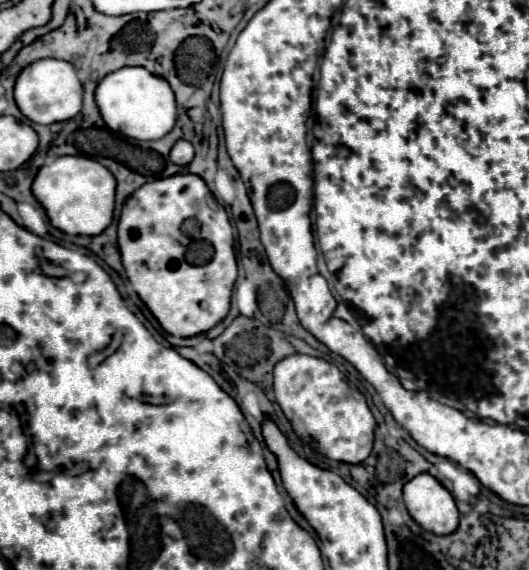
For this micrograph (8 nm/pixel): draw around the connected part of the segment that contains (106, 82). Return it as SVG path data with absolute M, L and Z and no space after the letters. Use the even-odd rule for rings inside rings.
M122 67L106 75L96 89L96 103L104 123L124 137L138 141L154 141L172 131L176 123L176 101L168 81L144 67Z

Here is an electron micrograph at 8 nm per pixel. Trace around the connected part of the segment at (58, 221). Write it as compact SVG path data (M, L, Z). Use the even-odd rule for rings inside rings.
M58 157L50 165L40 167L32 193L46 209L50 223L68 235L100 235L114 217L114 175L90 157Z

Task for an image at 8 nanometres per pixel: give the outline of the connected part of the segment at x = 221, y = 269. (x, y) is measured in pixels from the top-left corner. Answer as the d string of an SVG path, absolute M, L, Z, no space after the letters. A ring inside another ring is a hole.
M180 173L142 185L132 197L126 199L118 223L118 247L134 291L158 319L162 329L176 337L192 337L198 333L206 333L228 315L232 287L238 276L232 243L232 225L224 207L218 205L218 201L212 197L206 183L198 175L190 173ZM194 241L198 241L200 249L198 255L192 255L194 259L190 259L188 247Z

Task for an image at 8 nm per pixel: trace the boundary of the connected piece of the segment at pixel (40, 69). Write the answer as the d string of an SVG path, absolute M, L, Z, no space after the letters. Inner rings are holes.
M40 59L32 65L28 65L16 79L14 87L14 99L18 103L18 109L34 123L50 125L58 121L68 121L76 117L82 109L82 83L76 75L76 69L68 61L60 59Z

